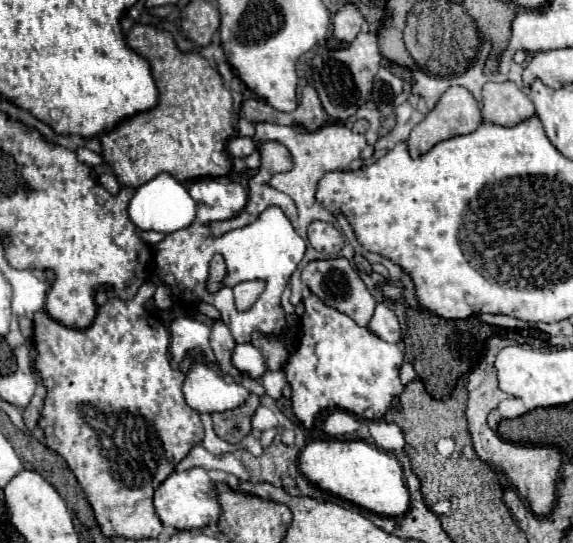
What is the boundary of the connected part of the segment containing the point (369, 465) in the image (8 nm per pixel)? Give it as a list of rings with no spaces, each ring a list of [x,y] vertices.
[[[311,440],[300,453],[300,471],[320,489],[340,495],[378,515],[400,517],[408,509],[408,491],[398,459],[366,441]]]

